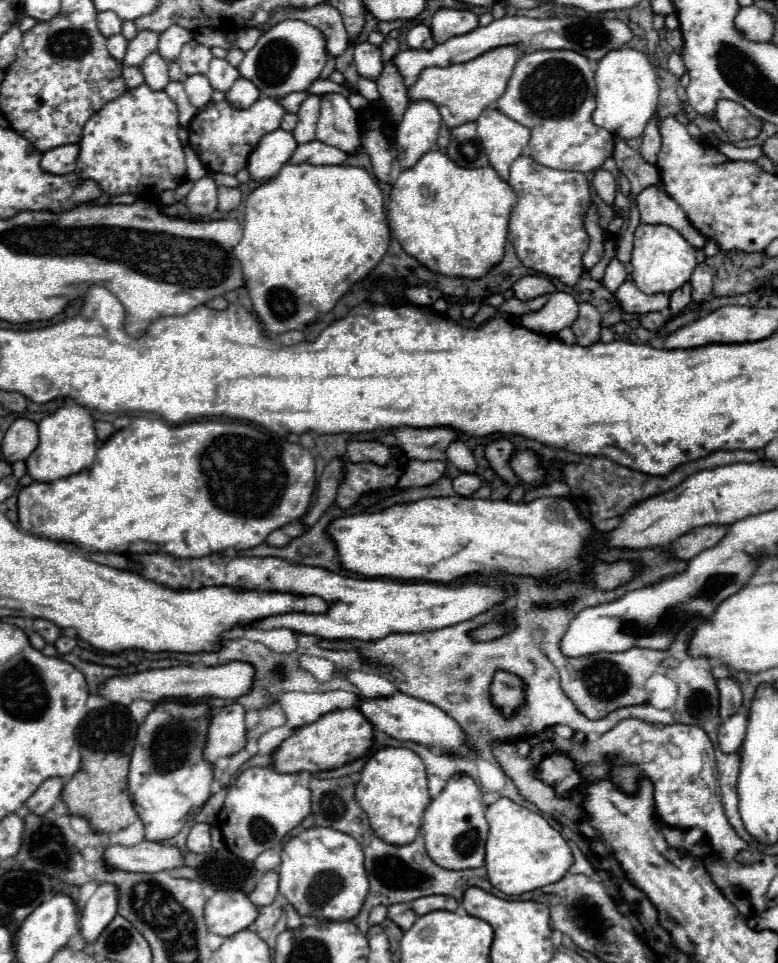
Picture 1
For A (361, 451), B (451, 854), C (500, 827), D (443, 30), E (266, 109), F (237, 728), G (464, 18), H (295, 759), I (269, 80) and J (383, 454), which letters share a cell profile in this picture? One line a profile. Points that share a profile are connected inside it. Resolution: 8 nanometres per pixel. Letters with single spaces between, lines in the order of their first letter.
A J
B
C
D G
E
F
H
I

